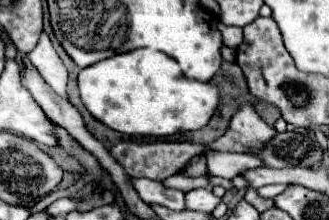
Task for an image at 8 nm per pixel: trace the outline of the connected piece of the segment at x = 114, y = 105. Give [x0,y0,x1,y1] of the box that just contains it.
[79,49,221,137]

